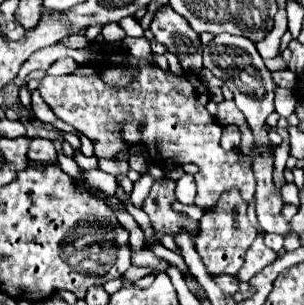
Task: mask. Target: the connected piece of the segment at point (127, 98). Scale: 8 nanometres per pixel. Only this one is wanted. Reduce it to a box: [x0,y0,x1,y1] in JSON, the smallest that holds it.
[38,52,256,208]

